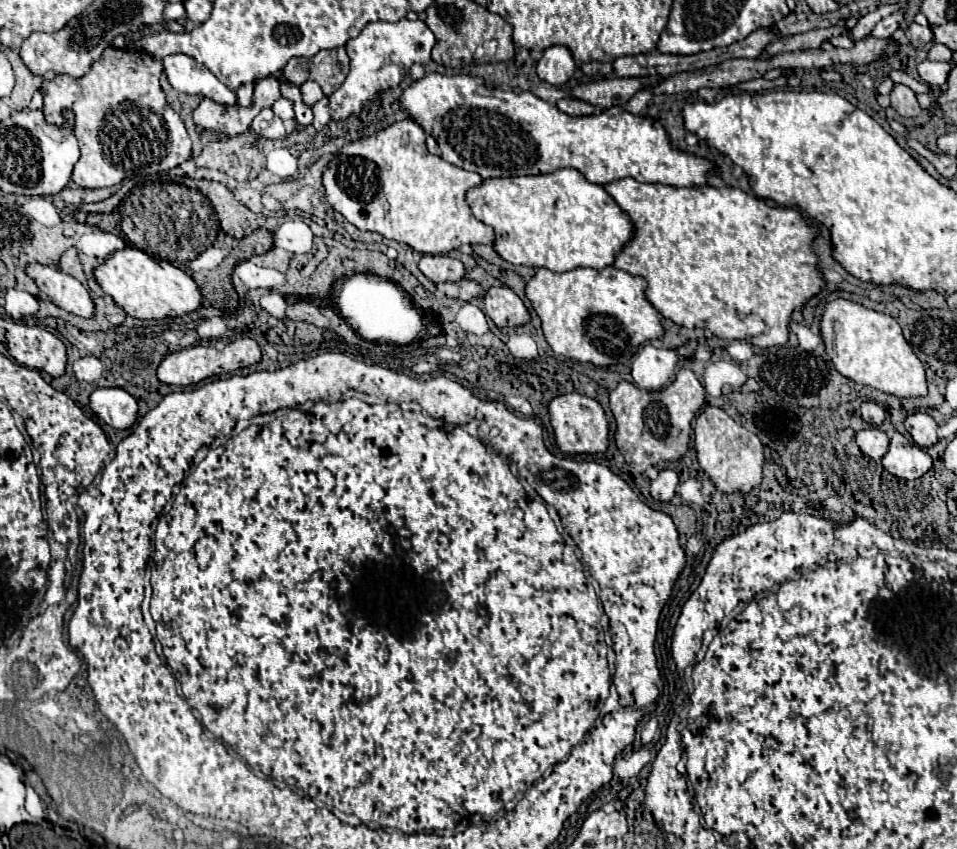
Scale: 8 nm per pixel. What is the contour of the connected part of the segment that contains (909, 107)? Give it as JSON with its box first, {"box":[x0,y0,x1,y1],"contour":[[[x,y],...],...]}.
{"box":[891,84,921,118],"contour":[[[895,84],[895,88],[891,90],[891,106],[905,118],[915,118],[921,114],[915,92],[903,84]]]}

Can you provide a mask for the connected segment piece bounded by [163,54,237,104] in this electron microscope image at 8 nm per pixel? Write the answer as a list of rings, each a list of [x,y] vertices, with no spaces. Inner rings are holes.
[[[171,54],[163,58],[163,68],[169,84],[185,94],[209,96],[221,104],[235,104],[237,96],[211,74],[203,64],[187,54]]]

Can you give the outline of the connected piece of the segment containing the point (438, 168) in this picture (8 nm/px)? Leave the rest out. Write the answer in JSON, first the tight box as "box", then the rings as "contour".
{"box":[321,118,495,254],"contour":[[[411,118],[345,144],[329,162],[321,182],[327,202],[353,226],[359,230],[377,232],[389,240],[403,242],[421,254],[447,254],[449,250],[455,250],[463,244],[491,244],[495,240],[493,230],[475,220],[469,206],[465,204],[465,192],[483,182],[483,178],[475,172],[451,166],[443,158],[429,154],[425,146],[425,132]]]}

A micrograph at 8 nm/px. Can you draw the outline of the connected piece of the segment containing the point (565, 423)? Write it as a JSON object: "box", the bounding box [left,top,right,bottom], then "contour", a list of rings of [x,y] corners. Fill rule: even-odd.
{"box":[549,392,609,454],"contour":[[[579,392],[557,396],[549,402],[551,424],[555,430],[557,446],[567,454],[597,454],[605,452],[609,446],[609,420],[601,404]]]}

